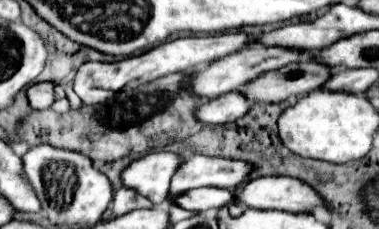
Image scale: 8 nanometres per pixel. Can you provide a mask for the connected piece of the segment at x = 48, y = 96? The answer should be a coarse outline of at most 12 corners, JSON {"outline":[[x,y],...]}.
{"outline":[[36,83],[26,89],[32,109],[54,103],[54,85]]}

